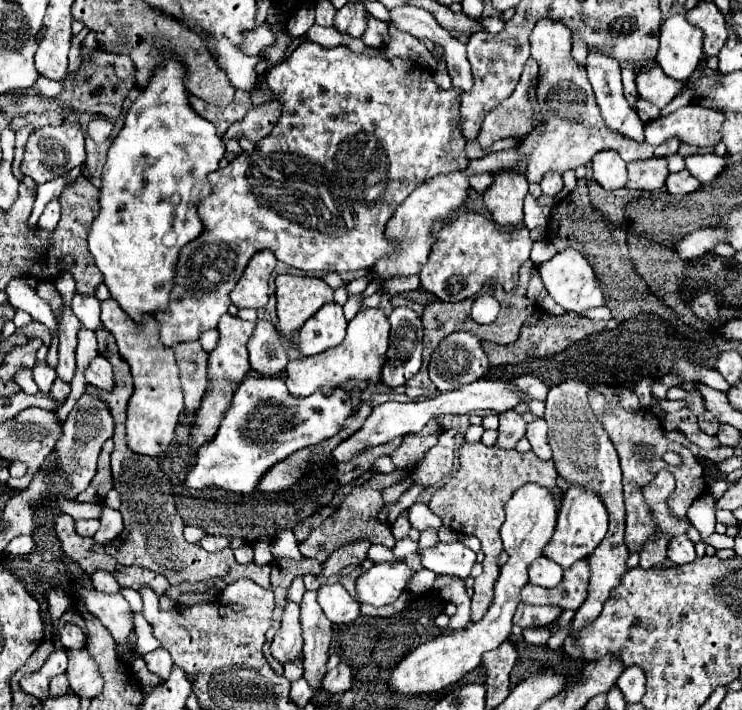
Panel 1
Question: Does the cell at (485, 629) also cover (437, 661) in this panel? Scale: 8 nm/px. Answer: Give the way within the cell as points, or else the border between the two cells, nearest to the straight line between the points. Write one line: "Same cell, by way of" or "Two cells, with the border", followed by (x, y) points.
Same cell, by way of (464, 650)

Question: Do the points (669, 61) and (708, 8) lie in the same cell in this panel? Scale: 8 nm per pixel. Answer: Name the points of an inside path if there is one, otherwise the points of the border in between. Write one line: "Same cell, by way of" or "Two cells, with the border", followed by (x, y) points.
Two cells, with the border (684, 12), (686, 20), (688, 20), (688, 22), (692, 24), (692, 26), (695, 26), (697, 28), (697, 31), (702, 31), (702, 48), (704, 59)

